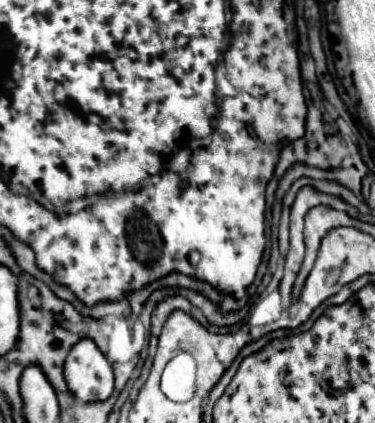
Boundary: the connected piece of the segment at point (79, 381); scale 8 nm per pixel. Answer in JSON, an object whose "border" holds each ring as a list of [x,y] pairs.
{"border":[[[80,339],[72,347],[64,365],[64,379],[80,401],[104,401],[114,389],[112,365],[92,339]]]}

